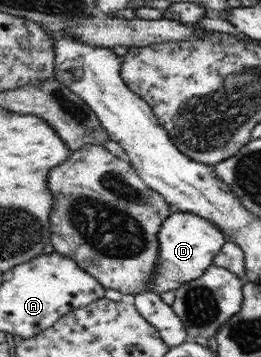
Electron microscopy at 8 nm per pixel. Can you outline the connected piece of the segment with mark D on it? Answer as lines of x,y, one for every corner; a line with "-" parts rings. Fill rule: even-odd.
172,211
159,229
159,263
155,269
155,279
144,292
152,290
158,295
175,290
182,284
198,280
215,261
215,257
227,243
225,233
208,218
195,213

